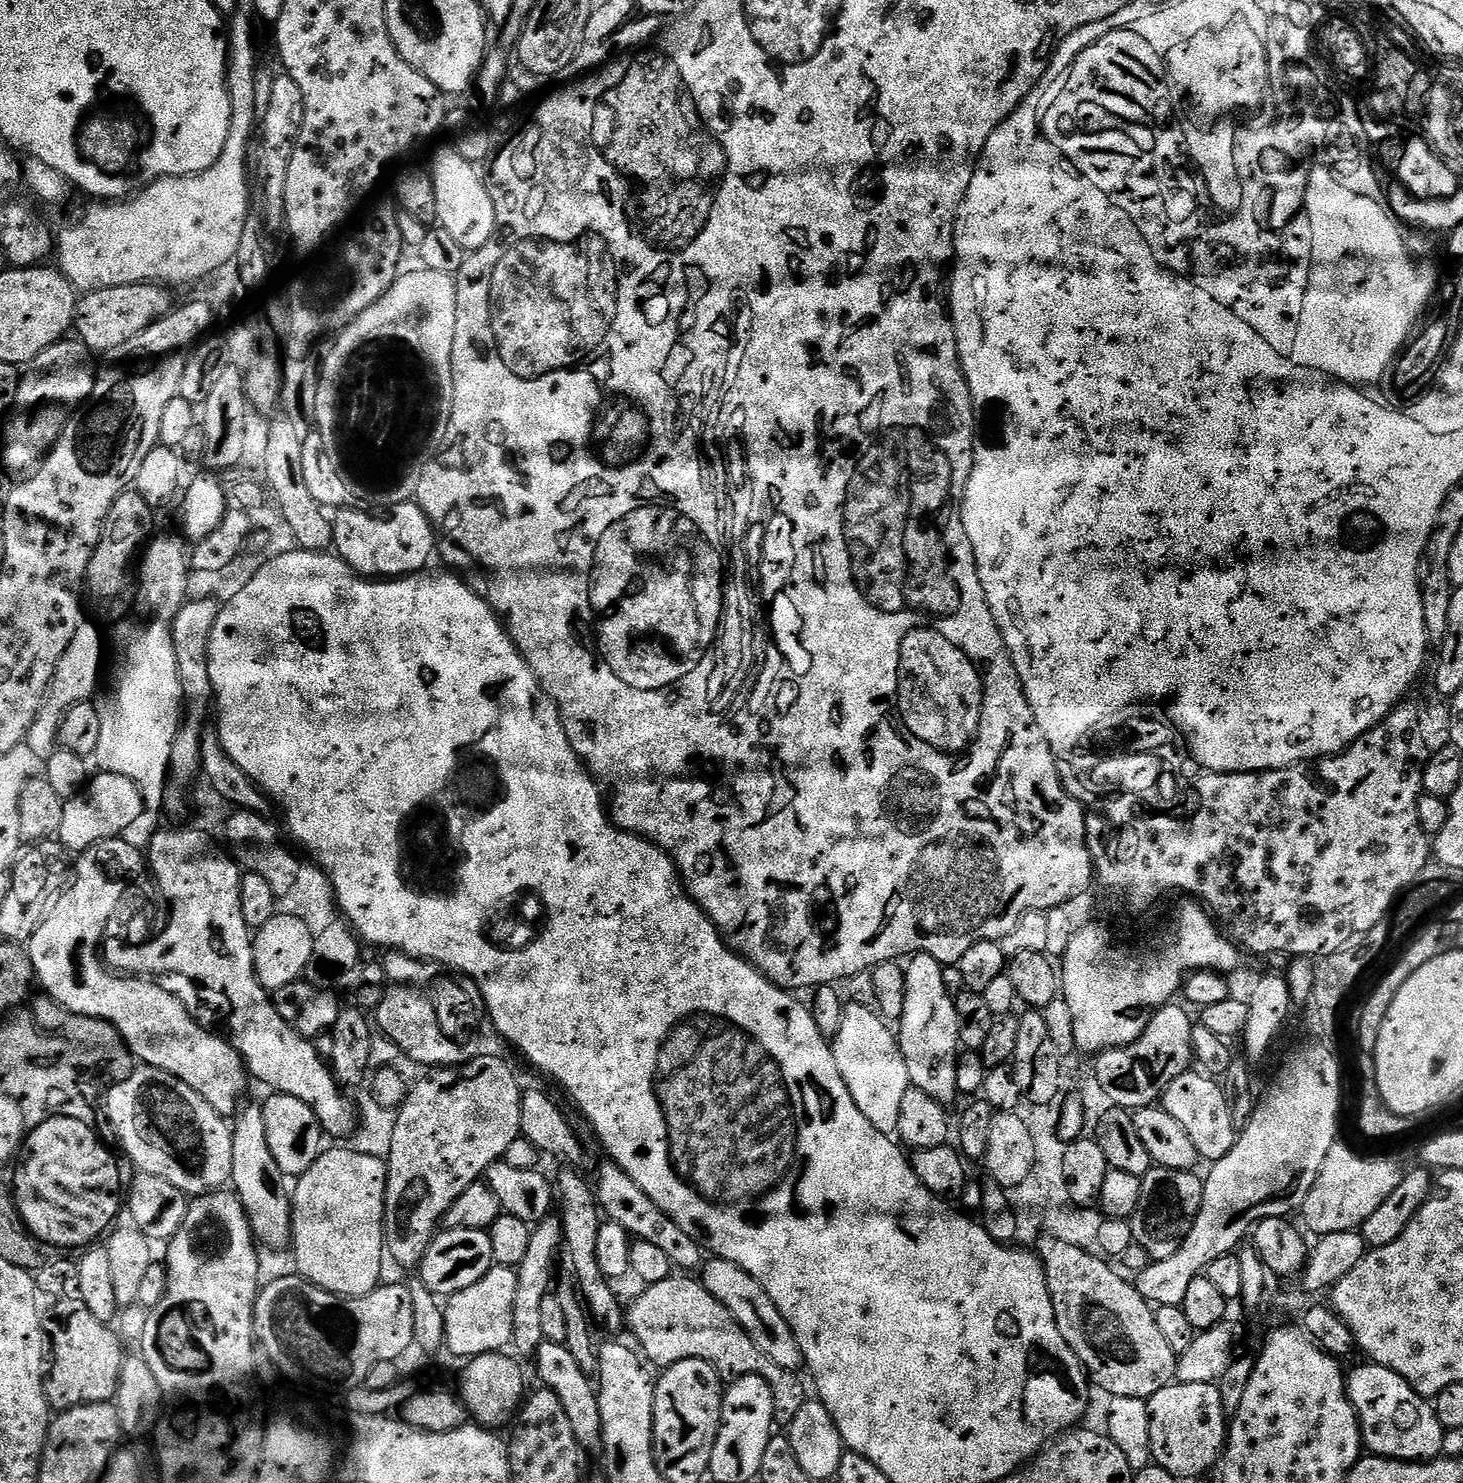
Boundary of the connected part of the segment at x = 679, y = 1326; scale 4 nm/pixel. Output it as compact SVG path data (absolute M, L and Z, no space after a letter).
M673 1274L662 1282L647 1285L645 1293L627 1309L626 1324L629 1329L632 1327L632 1332L636 1335L637 1342L640 1343L639 1351L653 1365L656 1363L658 1366L656 1368L660 1370L683 1360L705 1360L707 1364L713 1364L717 1372L724 1378L761 1376L774 1394L777 1421L784 1426L791 1424L794 1416L798 1414L798 1410L802 1410L802 1406L806 1406L806 1402L810 1398L809 1385L808 1388L804 1385L804 1380L800 1377L801 1373L786 1370L782 1366L778 1366L778 1362L770 1362L770 1358L766 1358L766 1354L762 1354L762 1350L758 1350L758 1346L754 1346L750 1334L736 1319L733 1309L729 1305L727 1308L716 1297L719 1295L713 1289L704 1287L699 1279L691 1280L688 1276L691 1275Z

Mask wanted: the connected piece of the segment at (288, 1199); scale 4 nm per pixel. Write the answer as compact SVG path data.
M263 1107L248 1108L244 1113L239 1113L240 1121L235 1121L232 1129L232 1141L234 1142L234 1162L232 1163L231 1187L248 1215L248 1221L252 1227L252 1234L261 1245L268 1248L289 1247L292 1239L292 1193L290 1178L274 1162L274 1154L270 1154L270 1142L266 1142L266 1122L264 1121Z

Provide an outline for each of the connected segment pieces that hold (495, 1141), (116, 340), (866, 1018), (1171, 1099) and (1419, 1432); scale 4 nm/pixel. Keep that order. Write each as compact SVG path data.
M480 1056L469 1060L459 1066L451 1068L437 1068L429 1071L429 1076L424 1076L416 1085L414 1083L407 1089L407 1096L404 1103L399 1106L397 1111L397 1122L395 1123L394 1142L391 1143L390 1154L386 1159L388 1165L388 1185L386 1186L386 1198L384 1199L384 1242L386 1252L389 1257L392 1256L404 1268L419 1269L426 1250L430 1242L436 1236L441 1227L445 1214L458 1202L458 1197L462 1195L462 1190L466 1186L477 1183L487 1173L488 1167L497 1162L503 1161L506 1150L510 1150L510 1142L521 1139L520 1135L520 1097L522 1087L520 1080L516 1077L516 1072L500 1056Z
M131 284L85 292L76 301L75 335L93 353L109 352L172 311L174 301L168 292L162 284Z
M845 1003L842 1014L842 1026L838 1026L838 1034L830 1041L834 1062L838 1062L838 1074L842 1074L842 1082L846 1082L846 1090L850 1090L850 1098L854 1098L854 1106L866 1114L866 1122L874 1126L882 1134L892 1136L898 1130L898 1114L902 1107L902 1097L912 1087L912 1079L906 1070L906 1058L900 1049L900 1042L895 1031L888 1029L885 1018L875 1007Z
M1189 1070L1182 1073L1170 1086L1166 1086L1162 1097L1162 1106L1170 1118L1175 1118L1190 1134L1194 1142L1194 1150L1201 1161L1215 1162L1226 1158L1232 1147L1236 1145L1238 1130L1234 1126L1234 1118L1230 1118L1230 1106L1226 1106L1224 1085L1200 1070Z
M1363 1362L1347 1373L1348 1397L1360 1419L1364 1448L1371 1455L1391 1460L1423 1462L1437 1459L1445 1451L1444 1433L1436 1417L1436 1409L1425 1397L1419 1396L1394 1370L1381 1364Z

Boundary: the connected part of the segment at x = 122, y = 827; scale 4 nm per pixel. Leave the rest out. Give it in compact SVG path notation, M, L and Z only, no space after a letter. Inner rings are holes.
M97 771L89 779L82 794L77 794L64 805L62 814L62 826L60 827L59 843L62 842L72 851L72 854L79 854L86 851L90 846L94 846L103 840L115 840L123 837L127 828L132 828L140 820L140 815L145 815L146 809L138 786L130 782L130 778L122 778L122 774L110 774L109 772Z

